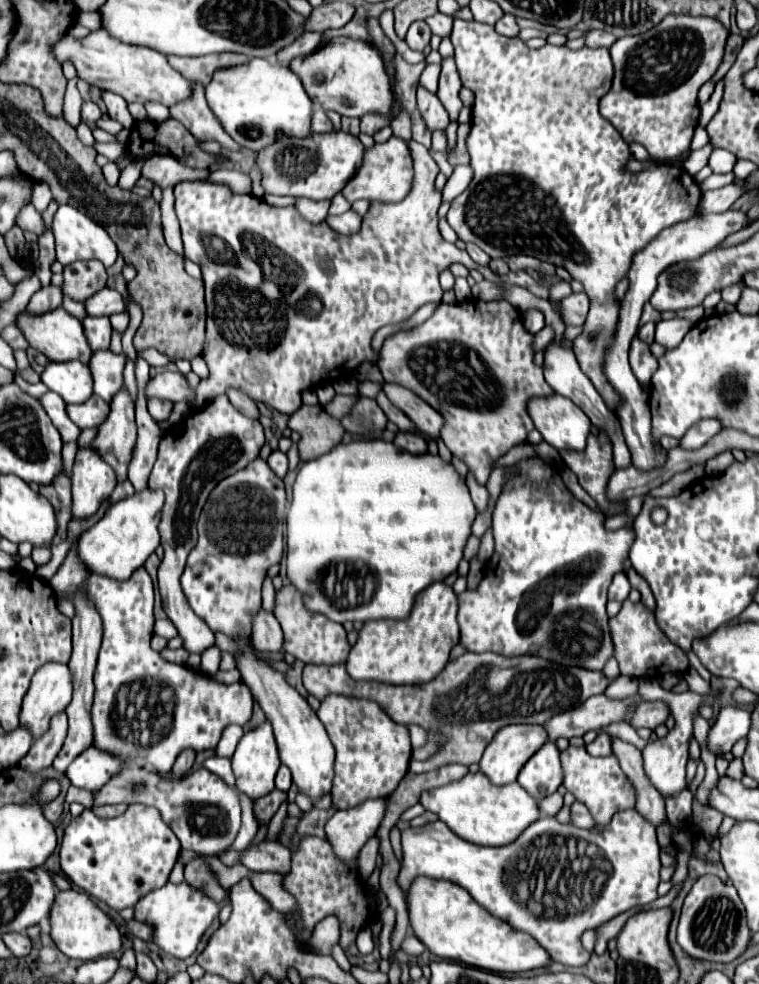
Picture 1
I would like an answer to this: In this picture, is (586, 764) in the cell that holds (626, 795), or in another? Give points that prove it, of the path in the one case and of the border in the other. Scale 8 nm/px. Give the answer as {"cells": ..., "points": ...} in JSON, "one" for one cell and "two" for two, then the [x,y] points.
{"cells":"one","points":[[600,790]]}

